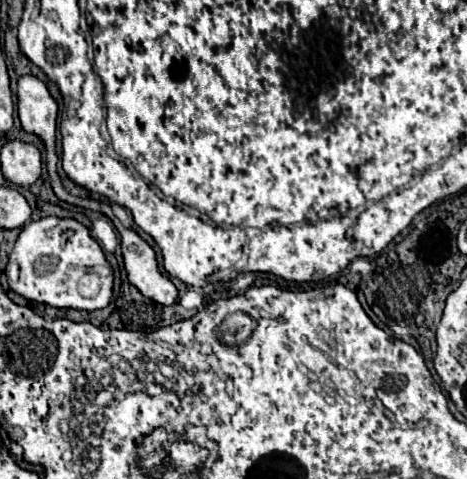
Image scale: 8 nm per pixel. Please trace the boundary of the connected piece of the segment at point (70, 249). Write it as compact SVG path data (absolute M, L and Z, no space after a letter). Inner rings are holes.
M45 217L27 223L9 255L5 275L9 289L17 295L59 309L103 309L109 305L113 295L113 269L99 243L91 239L89 229L75 219ZM83 275L97 275L97 293L83 293Z

